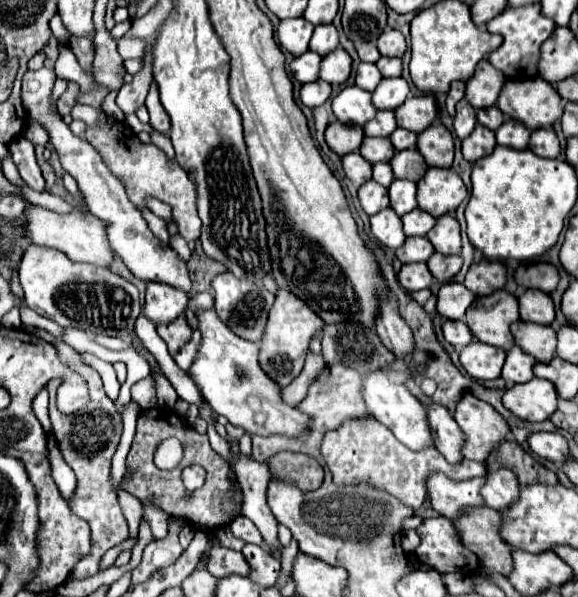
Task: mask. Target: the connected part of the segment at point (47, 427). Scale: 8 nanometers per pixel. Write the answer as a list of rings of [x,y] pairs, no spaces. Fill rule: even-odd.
[[[45,388],[35,396],[35,400],[33,400],[33,412],[35,412],[37,420],[41,422],[43,430],[47,434],[51,434],[51,422],[49,422],[49,416],[47,416],[47,390]]]

